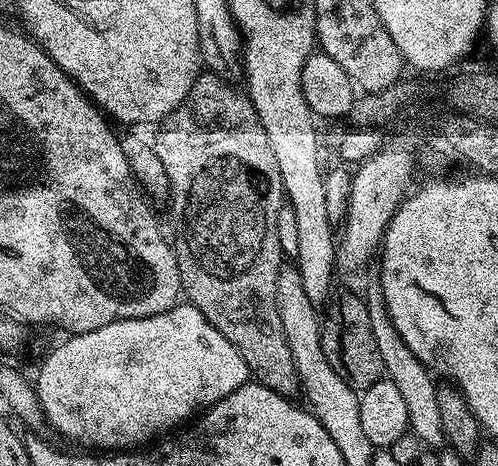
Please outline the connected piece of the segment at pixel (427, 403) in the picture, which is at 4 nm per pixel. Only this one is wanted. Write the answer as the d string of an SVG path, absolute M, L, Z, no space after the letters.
M374 279L367 283L364 304L372 327L372 339L376 339L376 347L380 347L380 359L385 376L392 383L396 383L405 405L408 406L409 432L415 433L422 441L423 446L438 447L434 446L438 444L441 446L444 441L444 427L440 423L439 386L434 385L435 378L432 376L431 370L427 369L422 361L416 359L416 355L412 355L412 351L408 351L408 345L404 343L404 339L400 339L400 331L396 331L396 323L392 323L392 319L388 315L381 280Z

